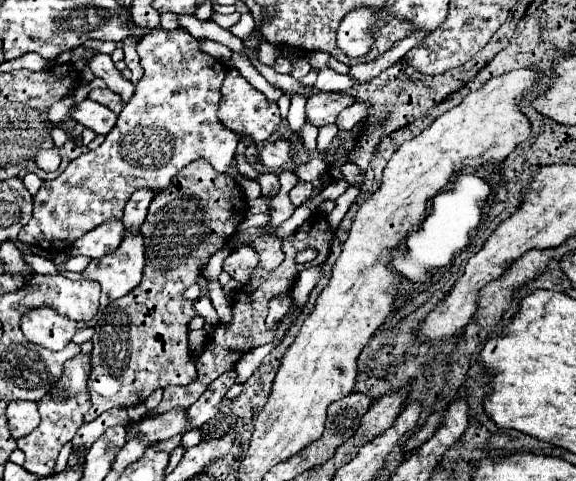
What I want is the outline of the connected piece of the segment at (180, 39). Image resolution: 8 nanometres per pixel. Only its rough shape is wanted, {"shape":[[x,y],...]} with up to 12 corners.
{"shape":[[185,30],[141,38],[143,78],[97,150],[41,184],[19,242],[61,252],[137,188],[239,136],[227,66]]}

